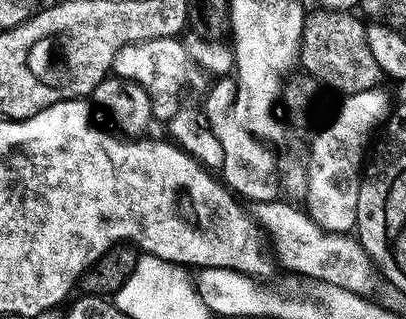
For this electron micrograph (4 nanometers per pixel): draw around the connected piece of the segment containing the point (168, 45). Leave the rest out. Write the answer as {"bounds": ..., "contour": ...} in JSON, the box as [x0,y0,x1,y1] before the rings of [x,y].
{"bounds":[112,37,208,123],"contour":[[[176,37],[136,41],[131,45],[120,47],[114,60],[112,73],[115,77],[132,79],[136,83],[140,83],[152,103],[155,120],[162,121],[162,123],[168,123],[176,111],[182,108],[184,103],[180,99],[180,93],[183,88],[190,87],[200,93],[205,90],[208,81],[199,65],[188,55],[185,42]]]}

